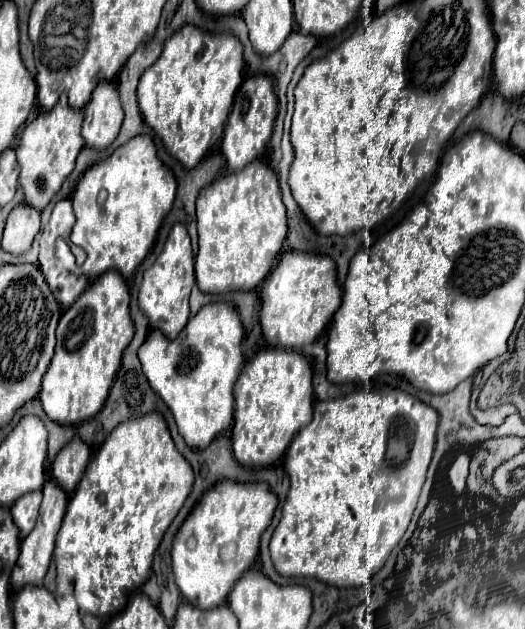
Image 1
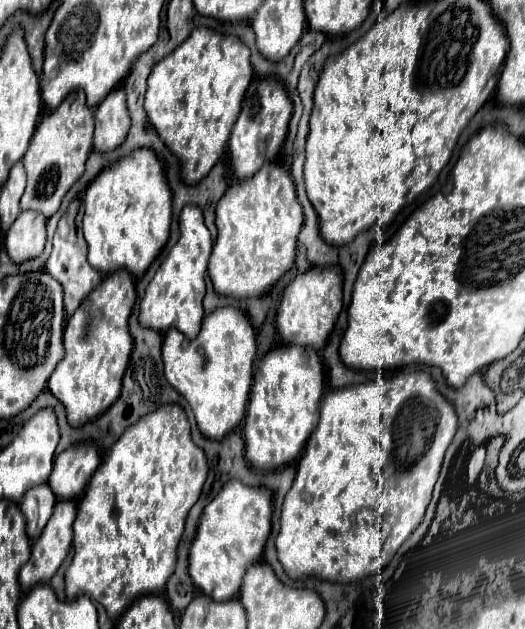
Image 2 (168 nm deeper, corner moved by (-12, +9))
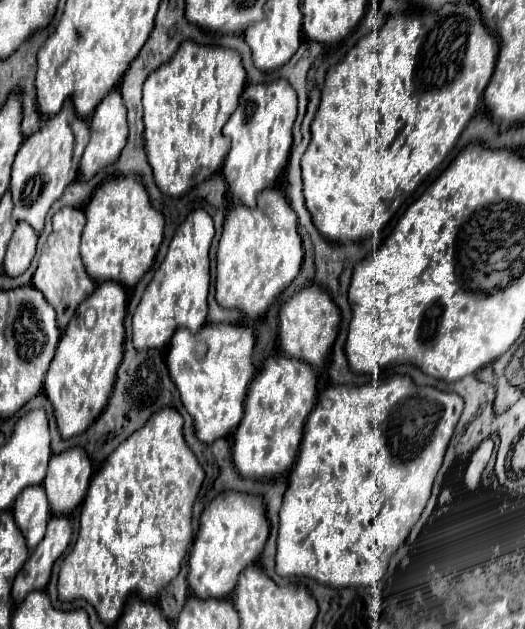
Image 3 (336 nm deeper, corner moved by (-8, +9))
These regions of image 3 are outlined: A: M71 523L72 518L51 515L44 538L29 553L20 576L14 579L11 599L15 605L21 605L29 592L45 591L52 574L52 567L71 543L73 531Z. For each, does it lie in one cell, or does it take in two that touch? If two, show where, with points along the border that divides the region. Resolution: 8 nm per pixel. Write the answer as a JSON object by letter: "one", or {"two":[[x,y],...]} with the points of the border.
{"A":"one"}

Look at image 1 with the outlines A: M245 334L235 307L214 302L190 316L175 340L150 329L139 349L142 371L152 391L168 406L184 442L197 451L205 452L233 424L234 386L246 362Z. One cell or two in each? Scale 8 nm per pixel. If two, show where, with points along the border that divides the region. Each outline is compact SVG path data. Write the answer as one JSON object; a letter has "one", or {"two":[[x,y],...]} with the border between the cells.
{"A":"one"}

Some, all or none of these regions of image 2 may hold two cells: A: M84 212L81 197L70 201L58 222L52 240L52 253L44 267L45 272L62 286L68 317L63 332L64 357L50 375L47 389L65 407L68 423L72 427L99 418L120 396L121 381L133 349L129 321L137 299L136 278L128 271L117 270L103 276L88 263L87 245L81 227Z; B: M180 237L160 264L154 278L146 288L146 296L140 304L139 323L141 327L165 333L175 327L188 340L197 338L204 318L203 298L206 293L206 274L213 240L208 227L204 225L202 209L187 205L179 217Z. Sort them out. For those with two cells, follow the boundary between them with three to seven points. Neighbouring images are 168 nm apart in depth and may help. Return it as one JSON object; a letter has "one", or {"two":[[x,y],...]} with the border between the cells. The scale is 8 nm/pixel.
{"A":{"two":[[104,276],[85,297],[68,318]]},"B":"one"}

